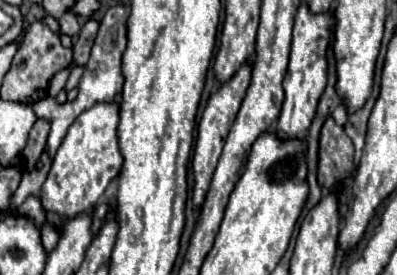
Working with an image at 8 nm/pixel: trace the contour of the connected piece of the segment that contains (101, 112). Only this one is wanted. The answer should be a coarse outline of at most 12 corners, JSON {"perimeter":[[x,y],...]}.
{"perimeter":[[118,102],[70,126],[40,192],[46,212],[92,210],[122,166]]}

